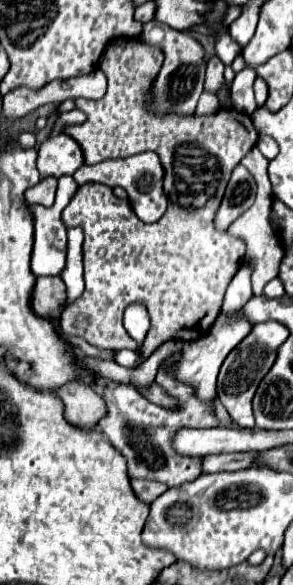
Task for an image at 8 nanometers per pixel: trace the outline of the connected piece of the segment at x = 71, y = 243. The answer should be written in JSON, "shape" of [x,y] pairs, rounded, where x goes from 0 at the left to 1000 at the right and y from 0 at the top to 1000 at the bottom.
{"shape":[[[273,388],[229,393],[225,460],[208,475],[225,487],[229,515],[253,515],[287,497],[280,412],[287,398]]]}

